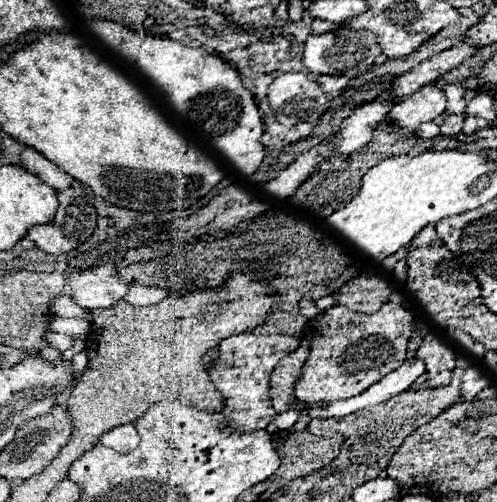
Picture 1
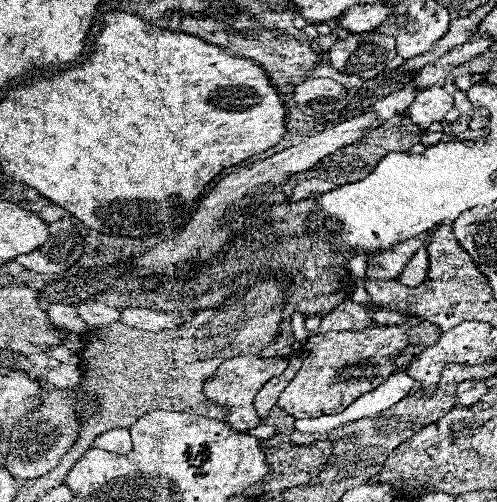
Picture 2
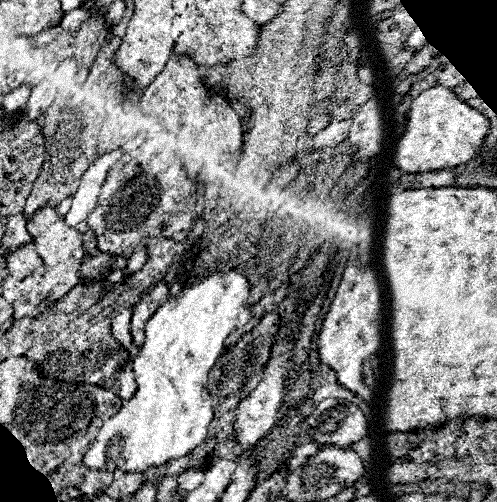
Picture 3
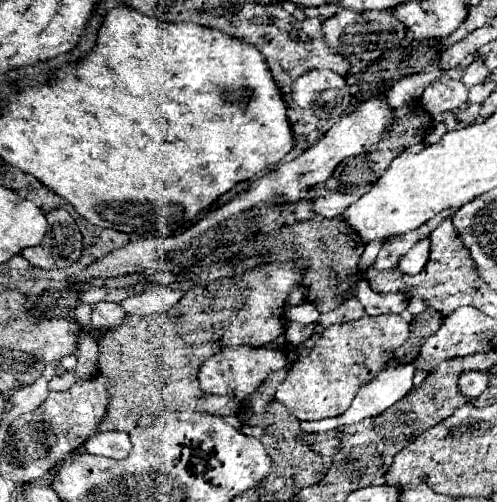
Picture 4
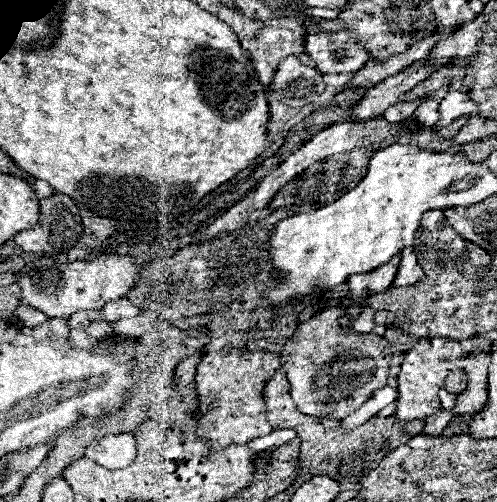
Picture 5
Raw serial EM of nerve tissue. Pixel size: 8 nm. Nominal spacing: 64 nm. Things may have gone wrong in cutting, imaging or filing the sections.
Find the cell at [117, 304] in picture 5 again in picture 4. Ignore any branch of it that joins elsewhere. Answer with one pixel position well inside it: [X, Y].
[159, 301]

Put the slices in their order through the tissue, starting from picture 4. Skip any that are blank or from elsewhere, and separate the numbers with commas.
4, 2, 1, 3, 5

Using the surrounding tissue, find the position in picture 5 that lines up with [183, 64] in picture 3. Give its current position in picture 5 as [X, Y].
[208, 438]

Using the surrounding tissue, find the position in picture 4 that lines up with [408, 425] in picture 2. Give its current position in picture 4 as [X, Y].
[407, 428]

